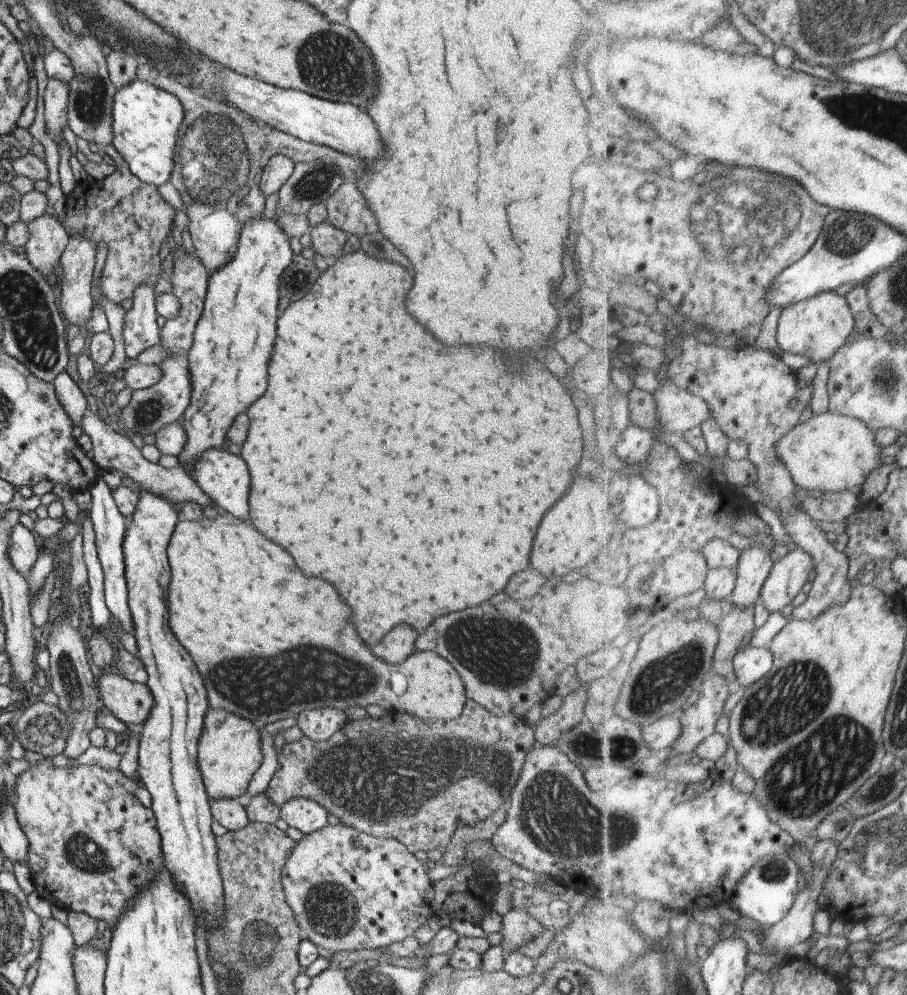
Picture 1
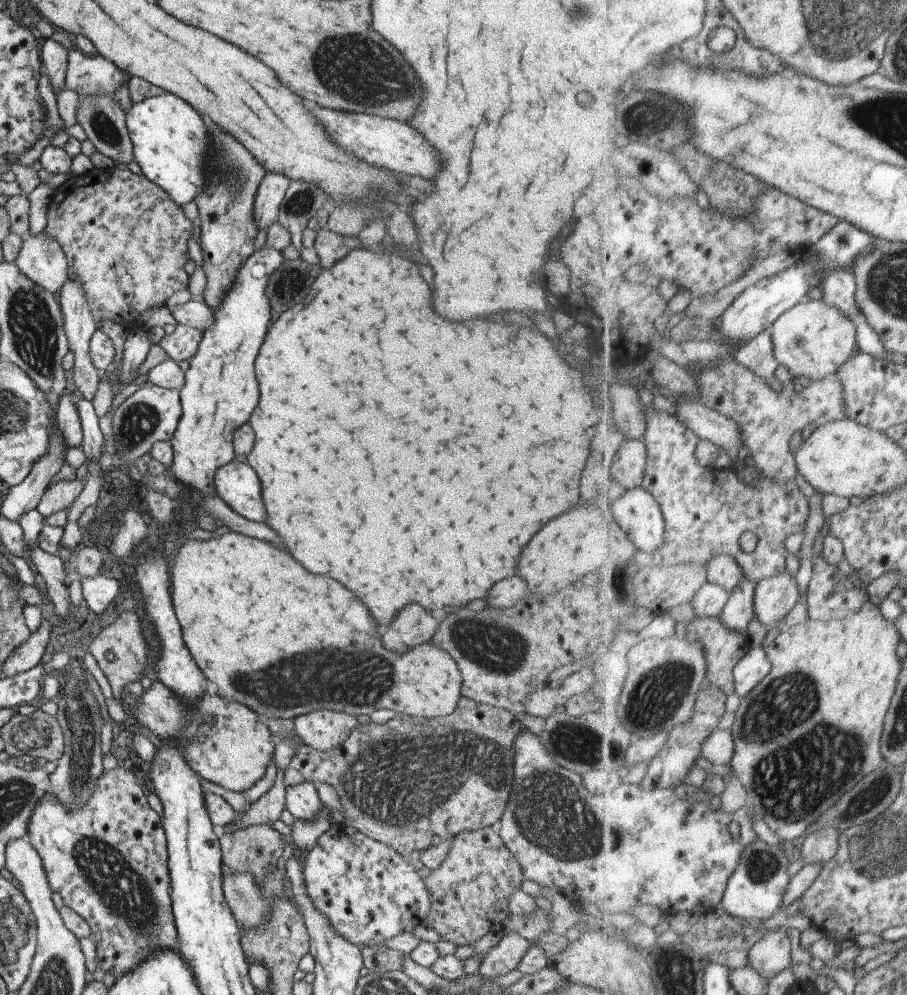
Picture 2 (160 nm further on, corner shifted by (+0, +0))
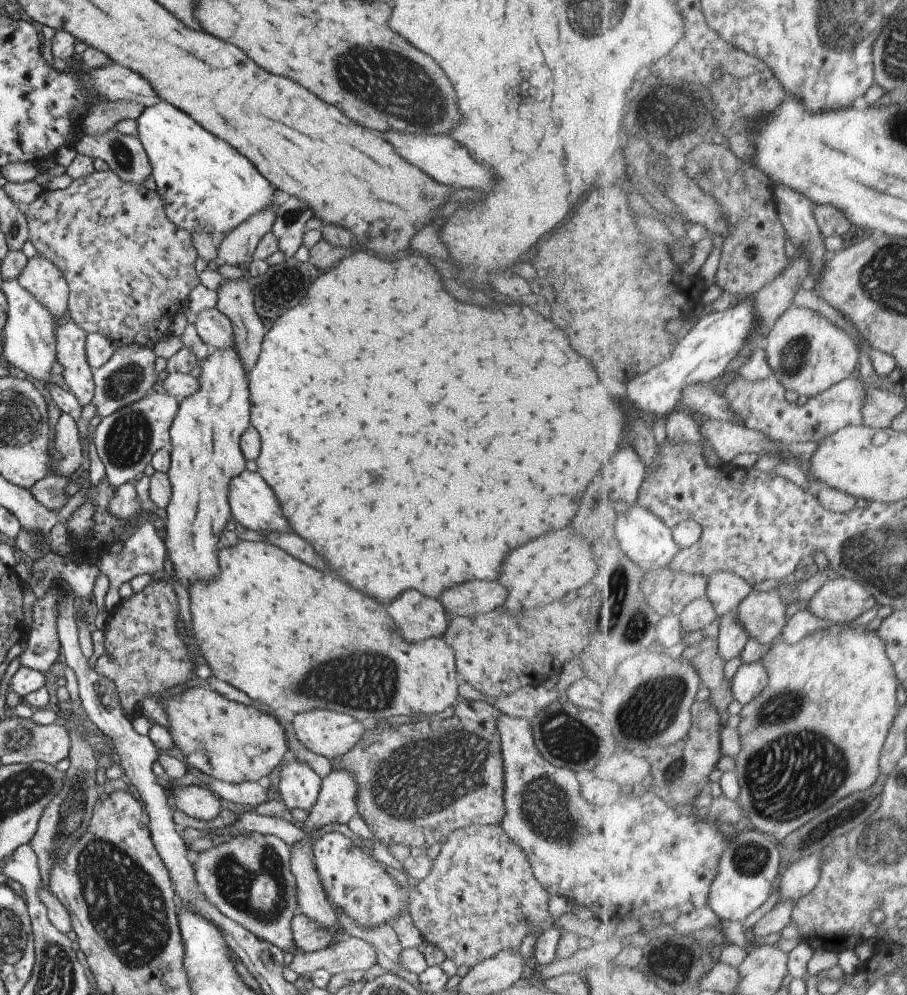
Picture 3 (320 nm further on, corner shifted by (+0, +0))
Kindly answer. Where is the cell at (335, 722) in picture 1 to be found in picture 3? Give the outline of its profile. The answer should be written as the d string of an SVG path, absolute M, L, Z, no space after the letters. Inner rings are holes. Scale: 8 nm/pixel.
M311 710L293 716L293 733L312 754L327 759L345 754L361 738L366 724L347 714L329 710Z

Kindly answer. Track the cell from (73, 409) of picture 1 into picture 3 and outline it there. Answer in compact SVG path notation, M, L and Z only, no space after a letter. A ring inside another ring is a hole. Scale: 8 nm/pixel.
M61 413L51 433L49 474L72 479L84 462L80 447L76 422L69 414Z

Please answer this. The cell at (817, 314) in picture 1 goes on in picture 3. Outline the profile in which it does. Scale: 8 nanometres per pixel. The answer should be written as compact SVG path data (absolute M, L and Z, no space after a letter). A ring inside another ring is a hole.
M795 307L789 308L777 322L769 337L765 341L767 352L767 362L785 389L794 390L801 396L818 396L829 388L840 384L843 380L849 379L859 365L859 350L853 338L843 330L831 324L827 318L822 317L817 311L809 308Z

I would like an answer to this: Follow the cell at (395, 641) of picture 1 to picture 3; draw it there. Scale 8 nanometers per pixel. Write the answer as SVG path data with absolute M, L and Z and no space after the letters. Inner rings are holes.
M417 590L401 592L387 608L395 630L407 644L417 643L427 638L442 637L446 621L442 605L421 596Z

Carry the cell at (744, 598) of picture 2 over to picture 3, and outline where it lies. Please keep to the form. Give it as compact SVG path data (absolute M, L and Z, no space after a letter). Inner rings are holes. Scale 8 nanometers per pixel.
M733 610L729 614L720 616L719 654L723 660L733 660L741 656L741 652L747 646L749 632L745 626L739 622L738 610Z

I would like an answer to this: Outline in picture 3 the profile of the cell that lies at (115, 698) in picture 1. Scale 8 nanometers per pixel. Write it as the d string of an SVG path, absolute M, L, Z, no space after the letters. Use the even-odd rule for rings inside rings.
M208 686L189 687L180 695L169 692L162 700L174 748L207 779L229 784L258 781L266 778L287 753L283 728L273 716L230 702Z

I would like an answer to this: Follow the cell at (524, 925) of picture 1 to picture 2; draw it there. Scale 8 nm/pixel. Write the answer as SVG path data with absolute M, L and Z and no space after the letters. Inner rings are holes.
M506 929L503 932L501 940L481 958L477 974L485 978L497 978L517 968L521 956L528 950L531 942L513 930Z

